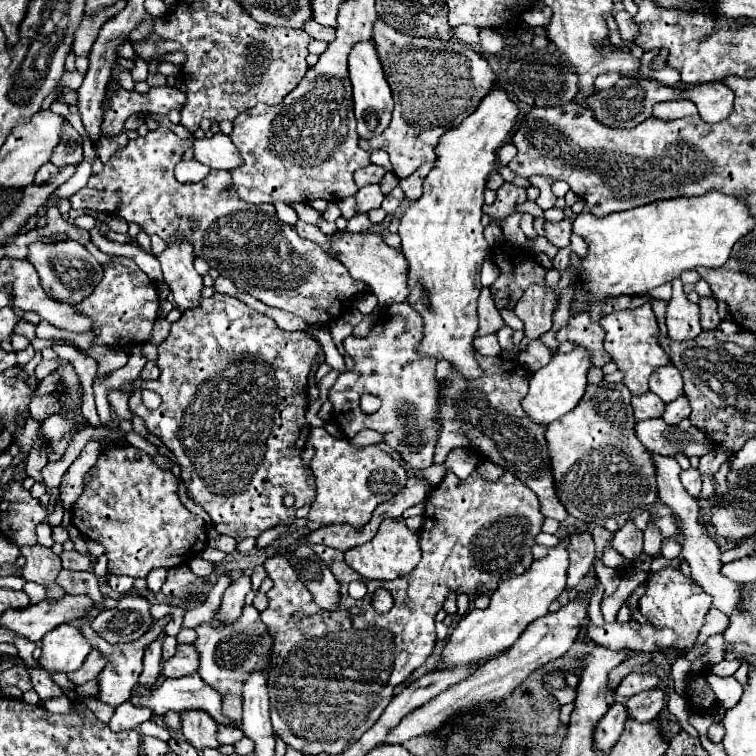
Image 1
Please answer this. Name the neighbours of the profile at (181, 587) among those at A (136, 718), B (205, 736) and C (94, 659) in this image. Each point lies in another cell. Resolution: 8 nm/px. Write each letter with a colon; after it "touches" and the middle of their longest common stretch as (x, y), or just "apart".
A: apart
B: apart
C: apart

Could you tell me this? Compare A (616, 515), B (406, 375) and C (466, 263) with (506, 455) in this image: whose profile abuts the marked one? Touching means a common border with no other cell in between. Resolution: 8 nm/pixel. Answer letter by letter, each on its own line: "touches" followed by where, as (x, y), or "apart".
A: touches (551, 474)
B: touches (437, 421)
C: touches (464, 374)

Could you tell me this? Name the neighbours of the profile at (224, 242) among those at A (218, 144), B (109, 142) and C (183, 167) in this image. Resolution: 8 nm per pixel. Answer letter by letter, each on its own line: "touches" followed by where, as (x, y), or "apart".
A: touches (220, 169)
B: touches (117, 151)
C: touches (182, 181)

